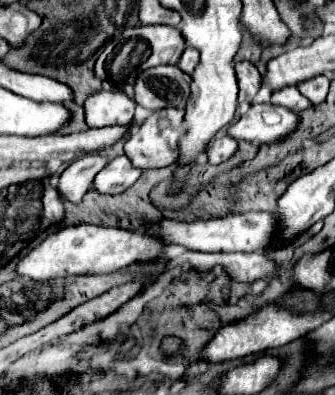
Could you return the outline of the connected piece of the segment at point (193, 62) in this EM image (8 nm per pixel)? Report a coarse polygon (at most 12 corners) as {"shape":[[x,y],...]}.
{"shape":[[187,48],[179,60],[183,72],[193,74],[199,64],[199,50]]}

